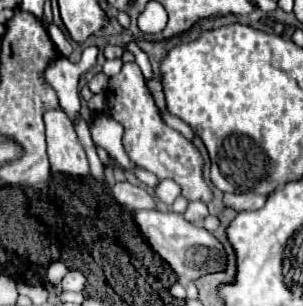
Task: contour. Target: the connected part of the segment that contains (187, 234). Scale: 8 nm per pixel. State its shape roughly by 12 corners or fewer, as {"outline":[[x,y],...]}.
{"outline":[[173,211],[135,223],[177,275],[225,269],[223,245]]}

